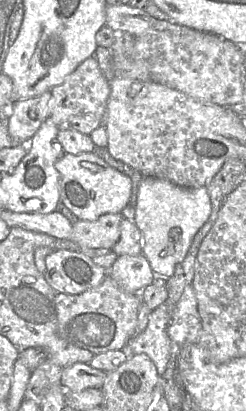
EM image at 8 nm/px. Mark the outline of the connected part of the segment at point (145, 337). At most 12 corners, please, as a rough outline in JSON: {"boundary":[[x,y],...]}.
{"boundary":[[164,303],[151,312],[144,331],[126,344],[129,354],[146,354],[160,376],[171,355]]}

